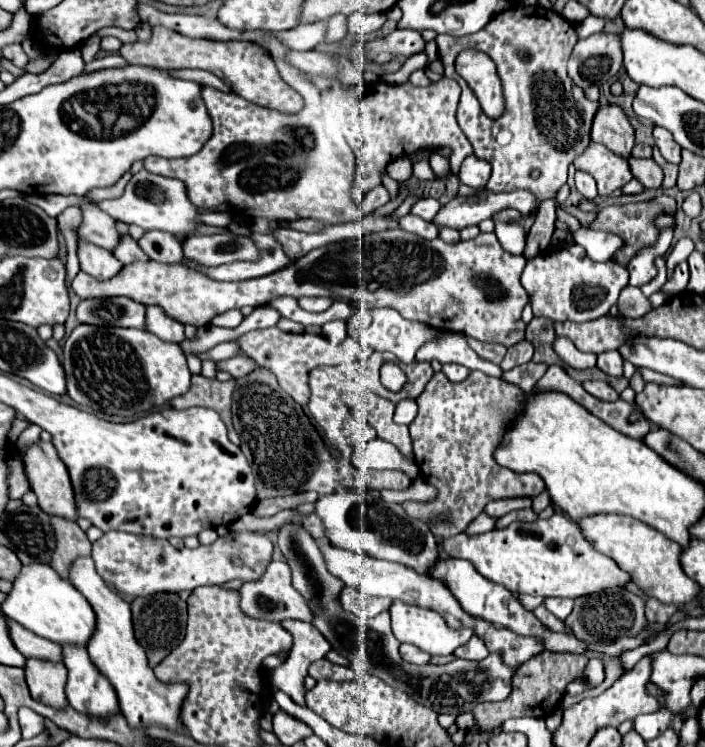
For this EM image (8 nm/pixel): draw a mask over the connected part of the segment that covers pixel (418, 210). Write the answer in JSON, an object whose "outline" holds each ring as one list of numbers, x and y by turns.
{"outline":[[427,197,427,199,421,199,419,203,415,203,413,209,411,209,411,213,423,217,425,221,433,221,433,217,435,217,435,213,437,213,439,209,441,209,441,203,439,203,437,199]]}

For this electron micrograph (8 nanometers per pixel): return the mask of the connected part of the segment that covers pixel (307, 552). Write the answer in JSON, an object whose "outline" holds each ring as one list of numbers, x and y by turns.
{"outline":[[297,505,293,509,293,517,289,523,279,527,279,549,291,567,293,573,293,587,305,597,309,609,313,609,313,621,321,635,331,643,331,647,353,661,357,655,361,663,365,665,365,671,369,675,381,677,387,685,397,687,405,693,409,693,417,703,431,707,437,713,449,713,449,715,461,715,471,711,483,701,505,701,509,693,513,691,513,677,517,669,511,669,501,661,497,653,491,653,483,661,467,661,467,659,455,659,447,665,411,665,405,663,399,655,399,641,391,633,391,621,389,613,381,613,375,619,357,619,349,611,341,609,341,603,337,601,341,589,345,587,341,579,333,577,327,571,327,565,323,561,323,555,311,537,311,533,301,525,301,517,309,515,313,511,313,505]]}

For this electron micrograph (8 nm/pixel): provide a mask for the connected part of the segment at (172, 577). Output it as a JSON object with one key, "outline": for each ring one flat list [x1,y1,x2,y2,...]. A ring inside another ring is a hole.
{"outline":[[107,531,93,543,93,561,97,573,107,585,131,597,149,597,163,591,193,591,203,585,223,585,229,581,259,581,273,557,273,543,265,533,233,531,219,537,213,545,197,549,175,549,167,539,131,535,123,531]]}

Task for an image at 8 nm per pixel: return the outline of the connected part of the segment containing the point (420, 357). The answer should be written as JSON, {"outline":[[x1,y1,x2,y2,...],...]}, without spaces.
{"outline":[[437,331,437,337,417,351,417,361,433,361,433,359,439,363,459,363,471,371,477,369,491,377,501,377,501,369,495,363,479,359,477,353,459,333]]}

